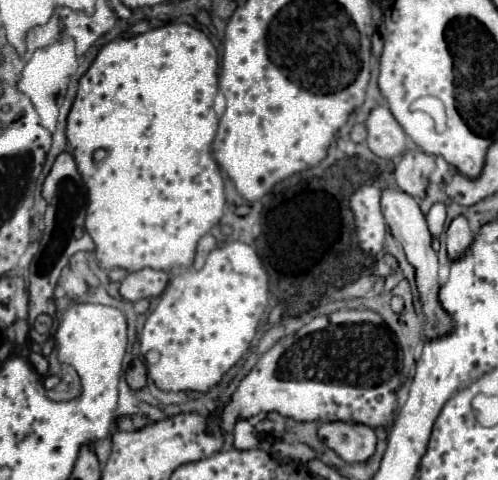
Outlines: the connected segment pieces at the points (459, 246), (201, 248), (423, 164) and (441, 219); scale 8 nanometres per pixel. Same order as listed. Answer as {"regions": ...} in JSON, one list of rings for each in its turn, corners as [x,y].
{"regions":[[[[465,216],[455,218],[451,222],[451,226],[447,228],[447,254],[449,254],[449,260],[455,262],[455,260],[463,258],[471,244],[473,244],[473,234],[469,230],[469,224],[467,224]]],[[[205,234],[205,236],[199,240],[199,244],[197,244],[197,254],[195,254],[195,262],[193,262],[193,268],[195,268],[195,270],[201,270],[201,268],[203,268],[203,262],[205,262],[205,258],[207,258],[207,254],[215,248],[215,244],[217,244],[217,240],[215,240],[211,234]]],[[[413,148],[395,166],[393,170],[395,184],[405,194],[411,194],[415,198],[425,198],[429,176],[433,170],[435,170],[435,158]]],[[[433,204],[433,208],[429,210],[427,214],[427,224],[429,224],[429,230],[433,234],[433,238],[437,238],[443,228],[445,228],[445,218],[447,218],[447,208],[445,204]]]]}

